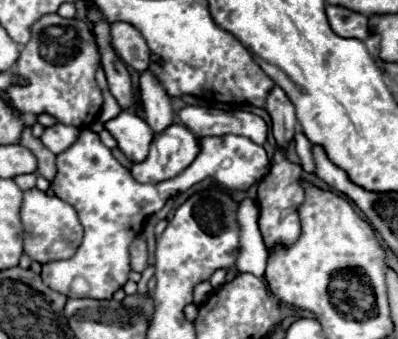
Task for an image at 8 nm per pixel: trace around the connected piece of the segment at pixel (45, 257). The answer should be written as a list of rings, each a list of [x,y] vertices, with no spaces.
[[[30,189],[24,193],[24,203],[20,211],[24,223],[24,253],[30,255],[32,261],[46,263],[56,259],[69,259],[82,241],[82,225],[78,215],[70,205],[58,197],[48,197],[40,189]]]

